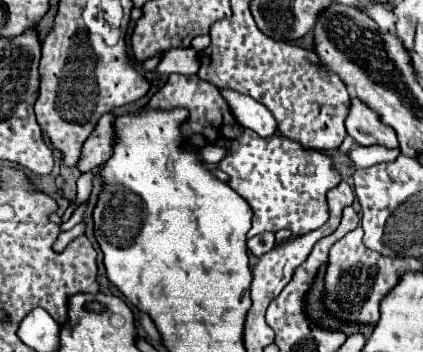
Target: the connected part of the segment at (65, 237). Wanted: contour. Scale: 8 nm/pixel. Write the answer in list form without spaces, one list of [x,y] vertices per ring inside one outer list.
[[[82,222],[80,224],[76,224],[72,230],[68,230],[68,232],[60,232],[60,236],[58,236],[58,240],[56,240],[56,244],[54,244],[54,250],[56,252],[62,252],[74,238],[78,238],[78,236],[82,236]]]

